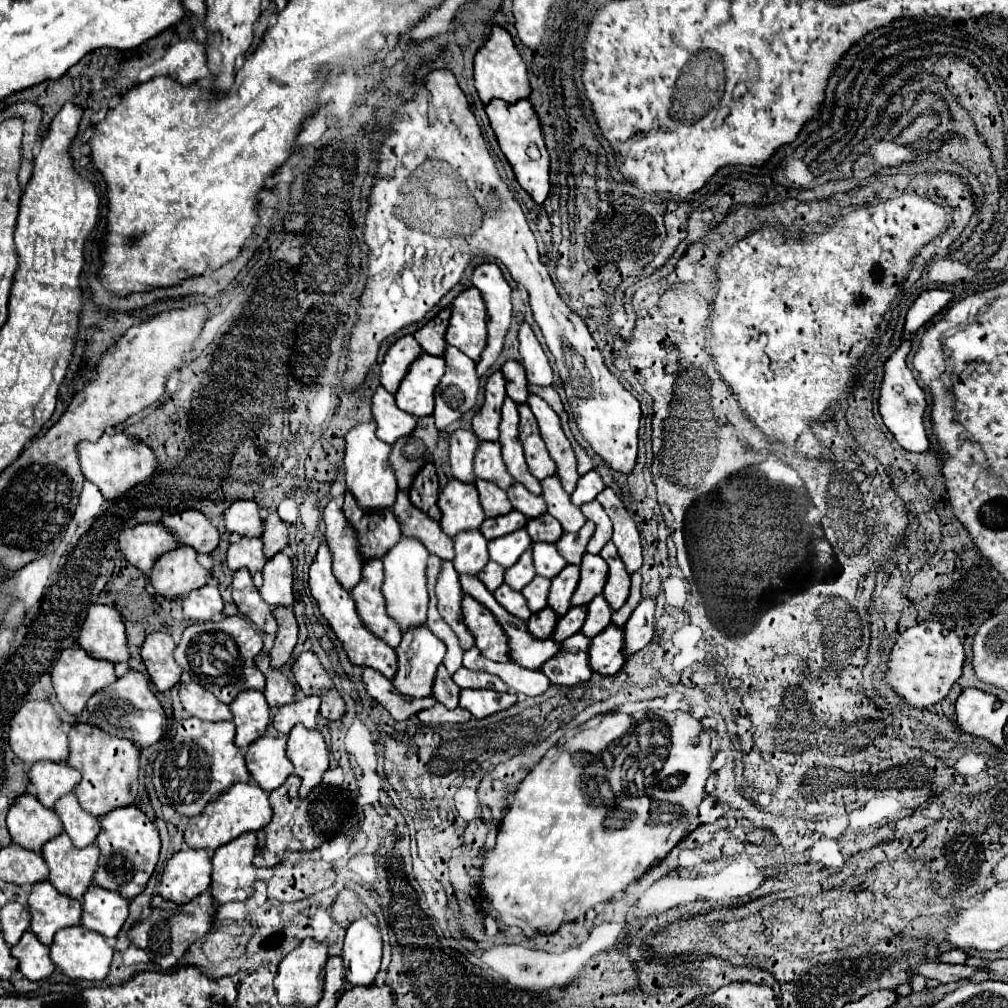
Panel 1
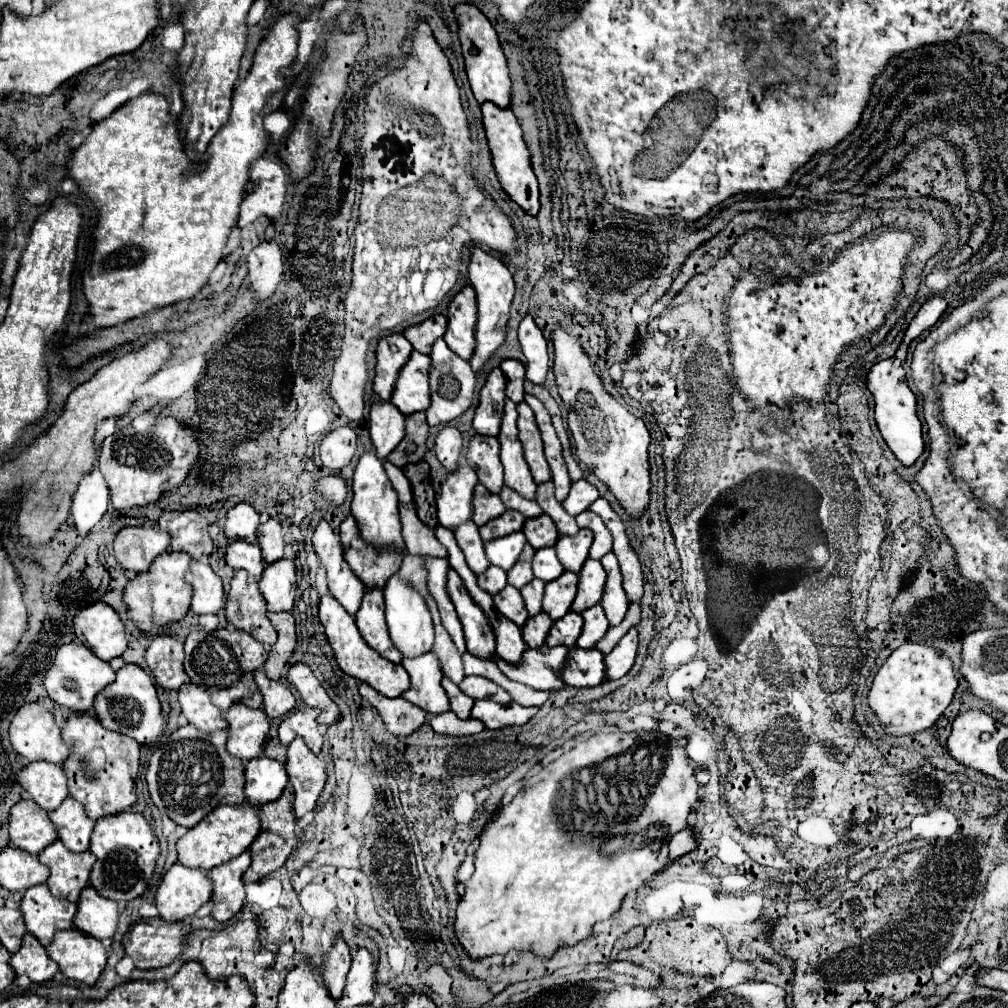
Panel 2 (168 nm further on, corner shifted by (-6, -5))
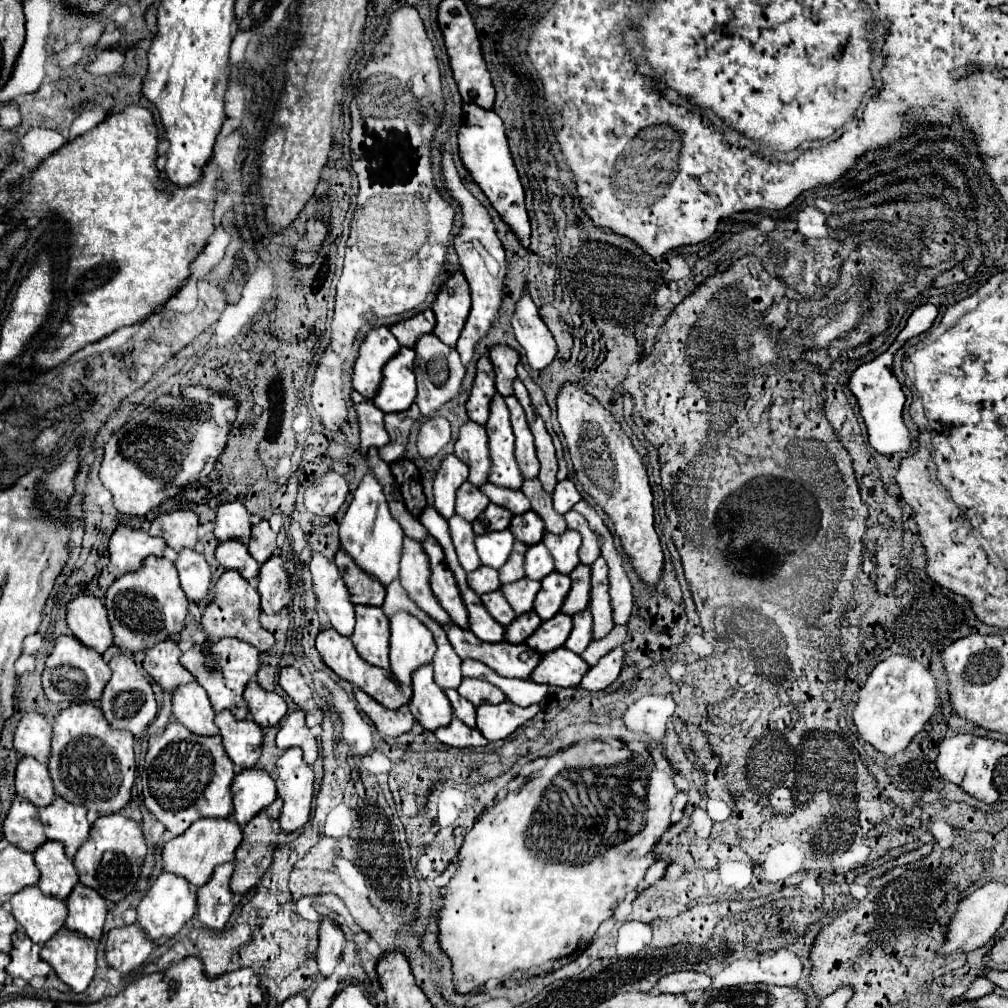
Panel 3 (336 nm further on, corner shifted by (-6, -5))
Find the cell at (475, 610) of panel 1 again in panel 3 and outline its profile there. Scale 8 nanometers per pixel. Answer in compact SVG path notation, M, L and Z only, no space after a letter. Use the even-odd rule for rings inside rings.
M427 538L423 542L423 548L431 562L431 588L439 600L439 604L445 608L445 612L453 618L453 622L459 628L469 628L467 624L467 610L463 604L463 598L459 596L459 586L455 584L453 572L445 564L443 550L439 548L439 542L435 538Z

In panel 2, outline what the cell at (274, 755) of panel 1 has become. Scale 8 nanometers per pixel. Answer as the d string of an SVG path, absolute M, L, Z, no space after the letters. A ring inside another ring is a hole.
M267 756L245 764L245 798L251 802L251 806L263 806L277 800L285 786L285 764Z

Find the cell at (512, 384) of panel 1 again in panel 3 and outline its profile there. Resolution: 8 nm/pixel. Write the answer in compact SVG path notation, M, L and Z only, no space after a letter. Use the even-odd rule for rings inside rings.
M495 346L491 350L491 362L495 368L495 386L497 392L501 396L511 396L513 394L513 382L517 378L517 370L515 366L519 364L519 352L515 352L513 348L505 348L505 346Z

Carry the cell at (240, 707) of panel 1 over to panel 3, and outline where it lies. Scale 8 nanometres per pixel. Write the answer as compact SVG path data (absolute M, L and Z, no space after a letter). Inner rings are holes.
M219 712L215 724L223 736L223 746L229 758L239 768L251 768L261 756L263 732L255 720L237 720L231 712Z

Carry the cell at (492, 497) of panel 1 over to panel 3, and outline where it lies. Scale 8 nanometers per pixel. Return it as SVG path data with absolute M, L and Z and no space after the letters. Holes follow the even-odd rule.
M465 482L463 488L457 490L455 512L463 516L467 522L473 522L483 512L483 508L487 508L487 504L489 504L487 496L483 496L483 492L471 482Z

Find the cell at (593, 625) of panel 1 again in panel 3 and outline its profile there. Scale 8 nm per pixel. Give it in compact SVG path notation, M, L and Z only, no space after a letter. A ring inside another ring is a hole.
M583 610L583 612L577 612L573 616L573 630L565 642L565 648L581 654L589 642L591 642L591 610Z

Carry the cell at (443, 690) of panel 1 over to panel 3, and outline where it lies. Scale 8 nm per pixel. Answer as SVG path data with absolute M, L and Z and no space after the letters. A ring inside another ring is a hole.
M445 690L445 694L447 694L449 702L453 704L453 714L461 722L465 722L469 728L475 728L475 706L469 700L465 700L463 696L459 696L457 690Z

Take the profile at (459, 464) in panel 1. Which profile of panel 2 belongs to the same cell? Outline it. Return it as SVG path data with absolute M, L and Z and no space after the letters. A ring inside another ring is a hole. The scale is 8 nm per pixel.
M447 426L447 428L439 430L439 434L435 436L433 452L435 452L437 460L439 460L449 472L453 472L453 470L457 468L457 464L459 464L461 446L463 446L463 440L461 440L459 430L453 428L453 426Z

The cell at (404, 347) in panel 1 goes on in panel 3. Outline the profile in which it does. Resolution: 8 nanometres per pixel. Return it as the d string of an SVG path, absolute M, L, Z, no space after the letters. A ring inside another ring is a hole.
M389 328L371 330L359 348L359 358L353 366L353 388L365 398L375 398L383 380L385 364L397 356L399 342Z

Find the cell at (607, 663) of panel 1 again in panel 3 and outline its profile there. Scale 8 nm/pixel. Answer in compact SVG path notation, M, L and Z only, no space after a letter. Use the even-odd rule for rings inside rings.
M559 648L555 652L547 652L543 660L539 662L539 668L531 674L535 682L551 684L551 686L563 686L563 688L575 688L581 684L583 676L589 672L591 666L583 662L583 658L567 648Z

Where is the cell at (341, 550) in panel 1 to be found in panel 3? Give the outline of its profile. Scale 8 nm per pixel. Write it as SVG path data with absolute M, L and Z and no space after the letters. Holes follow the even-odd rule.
M313 552L309 566L315 596L327 612L331 626L339 634L351 636L355 626L355 604L351 604L351 596L347 592L347 586L343 584L343 576L339 576L339 570L335 570L333 560L325 558L319 552Z

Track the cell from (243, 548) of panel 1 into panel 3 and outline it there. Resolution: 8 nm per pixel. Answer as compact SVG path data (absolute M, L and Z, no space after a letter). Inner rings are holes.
M239 540L221 542L217 546L215 558L223 568L237 570L245 580L253 580L259 576L259 562L247 552L245 544L239 544Z

